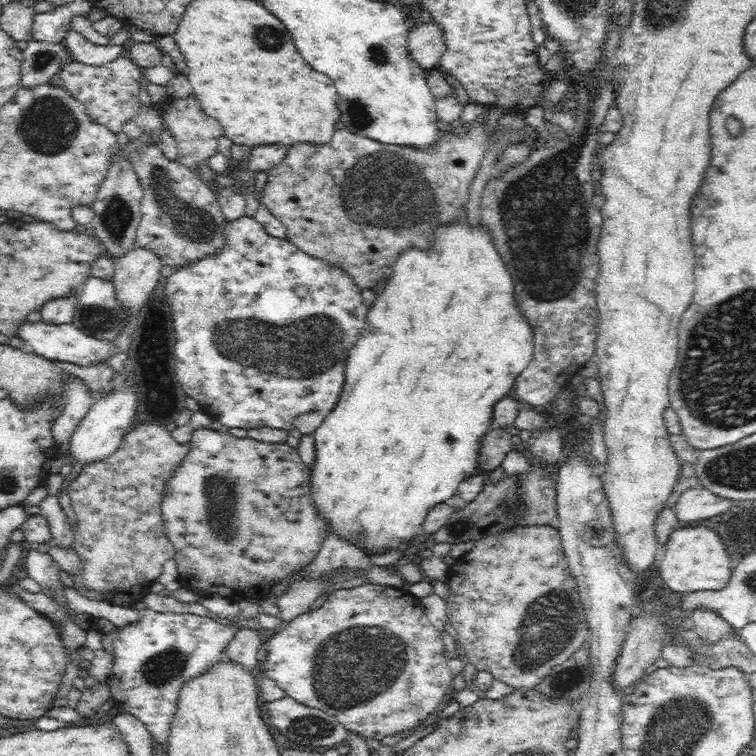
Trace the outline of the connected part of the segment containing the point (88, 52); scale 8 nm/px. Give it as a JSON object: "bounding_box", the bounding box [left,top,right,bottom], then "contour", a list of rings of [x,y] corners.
{"bounding_box":[63,29,130,67],"contour":[[[70,29],[63,39],[63,44],[72,54],[74,61],[102,67],[104,64],[117,60],[121,55],[125,54],[130,43],[125,43],[122,46],[97,46],[84,38],[80,32]]]}

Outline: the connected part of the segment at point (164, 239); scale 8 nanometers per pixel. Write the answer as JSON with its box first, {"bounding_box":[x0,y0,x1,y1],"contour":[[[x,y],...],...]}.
{"bounding_box":[124,136,227,273],"contour":[[[143,136],[130,140],[124,147],[125,152],[133,161],[134,171],[143,188],[143,197],[140,204],[142,218],[136,230],[134,249],[150,249],[160,259],[166,273],[192,265],[198,260],[218,252],[226,244],[227,220],[223,215],[218,197],[210,189],[210,182],[202,180],[196,172],[184,167],[177,160],[168,160],[160,147],[155,143],[144,143]]]}

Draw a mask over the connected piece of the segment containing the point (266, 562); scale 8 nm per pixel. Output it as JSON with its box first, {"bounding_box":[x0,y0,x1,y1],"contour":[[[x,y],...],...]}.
{"bounding_box":[161,427,329,601],"contour":[[[210,427],[194,429],[188,442],[188,454],[182,459],[179,467],[173,472],[165,486],[164,498],[161,504],[163,515],[163,528],[166,536],[175,549],[172,558],[177,563],[180,585],[195,591],[201,598],[216,595],[226,597],[231,601],[252,599],[253,597],[266,597],[267,593],[279,582],[282,583],[291,577],[296,569],[302,569],[306,564],[316,559],[324,540],[329,535],[327,521],[314,506],[314,499],[310,498],[310,467],[300,459],[298,449],[290,447],[287,443],[265,443],[250,437],[236,437],[232,433],[220,434]]]}

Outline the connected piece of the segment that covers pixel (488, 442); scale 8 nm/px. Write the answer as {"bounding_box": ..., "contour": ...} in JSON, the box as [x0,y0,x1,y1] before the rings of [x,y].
{"bounding_box":[478,426,513,472],"contour":[[[492,426],[486,432],[480,442],[480,454],[478,454],[480,472],[490,472],[502,464],[506,454],[513,448],[510,438],[512,435],[506,430],[506,427]]]}

